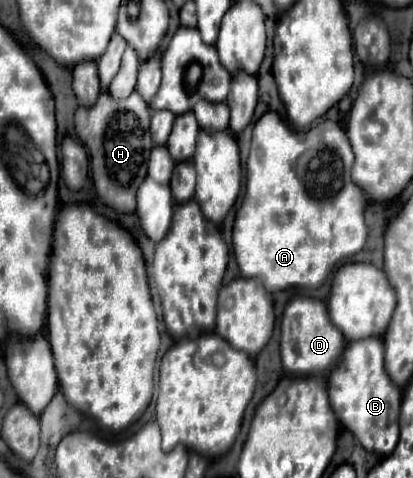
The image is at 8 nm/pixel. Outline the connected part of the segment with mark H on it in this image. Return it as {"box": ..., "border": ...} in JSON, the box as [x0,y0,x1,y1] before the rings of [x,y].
{"box":[75,92,153,212],"border":[[[101,92],[93,110],[79,106],[75,112],[75,134],[87,148],[95,192],[103,204],[115,212],[135,212],[135,194],[147,178],[147,160],[153,148],[149,138],[149,116],[151,112],[137,92],[121,102],[113,100],[107,92]]]}

